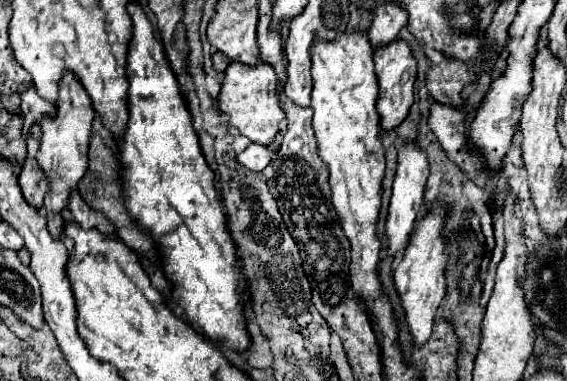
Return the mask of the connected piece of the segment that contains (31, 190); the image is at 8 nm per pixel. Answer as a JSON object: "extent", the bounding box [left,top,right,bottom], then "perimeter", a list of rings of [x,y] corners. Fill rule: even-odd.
{"extent":[18,137,50,209],"perimeter":[[[30,137],[26,141],[26,159],[22,163],[18,183],[20,183],[20,189],[26,197],[26,201],[40,209],[42,201],[44,201],[44,195],[50,187],[50,181],[48,181],[48,175],[42,171],[42,167],[36,161],[38,149],[40,149],[40,143]]]}

